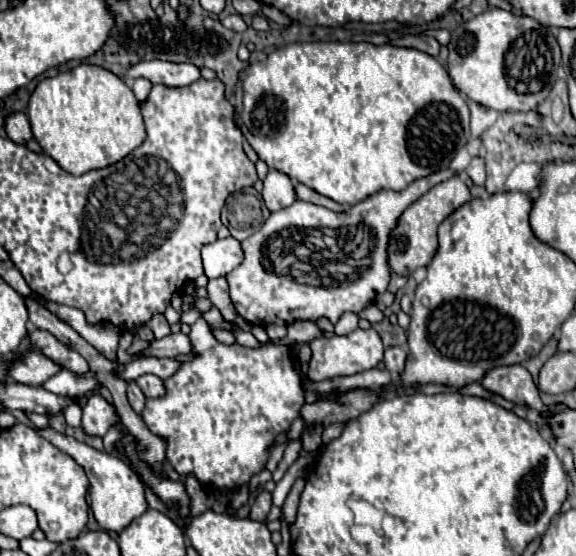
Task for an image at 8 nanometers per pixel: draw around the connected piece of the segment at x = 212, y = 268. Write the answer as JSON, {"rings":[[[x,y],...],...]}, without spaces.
{"rings":[[[228,236],[224,240],[206,244],[202,248],[202,260],[204,260],[204,274],[208,278],[220,278],[232,272],[236,266],[240,266],[240,262],[244,260],[244,252],[240,248],[240,242]]]}

